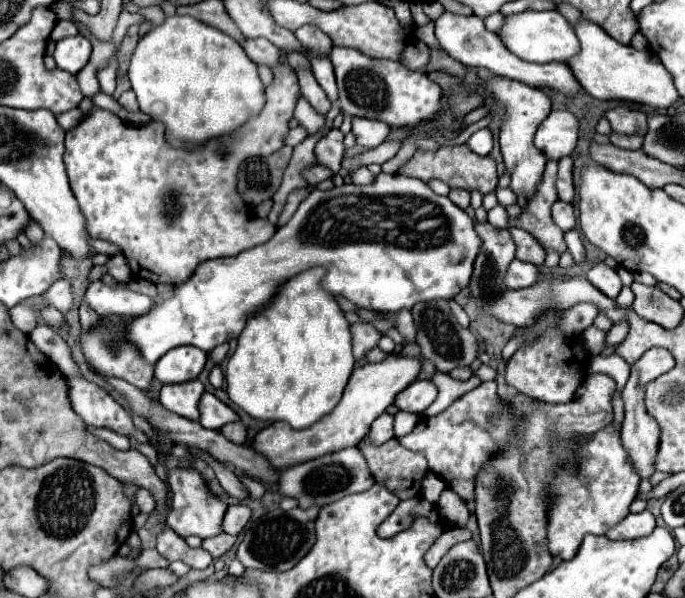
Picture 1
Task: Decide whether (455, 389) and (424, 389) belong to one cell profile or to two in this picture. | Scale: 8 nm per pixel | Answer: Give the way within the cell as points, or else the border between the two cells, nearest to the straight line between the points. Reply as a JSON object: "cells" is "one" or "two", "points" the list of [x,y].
{"cells":"two","points":[[422,417],[424,411],[434,403],[439,393],[438,387],[436,387],[436,384],[430,377]]}

